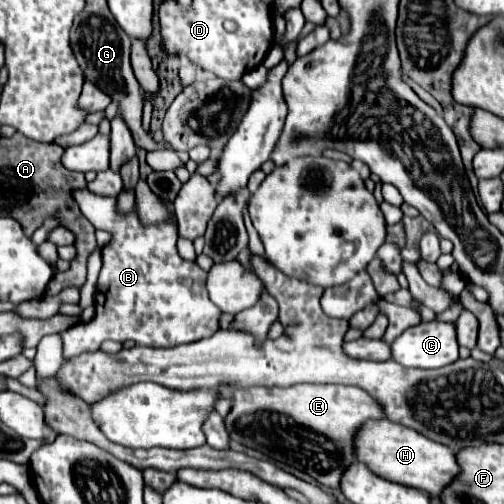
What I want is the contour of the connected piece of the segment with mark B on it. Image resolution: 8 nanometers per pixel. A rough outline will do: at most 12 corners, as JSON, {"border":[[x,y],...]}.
{"border":[[73,191],[111,231],[95,317],[63,357],[103,337],[175,347],[211,337],[221,311],[177,253],[175,223],[141,225],[115,197]]}

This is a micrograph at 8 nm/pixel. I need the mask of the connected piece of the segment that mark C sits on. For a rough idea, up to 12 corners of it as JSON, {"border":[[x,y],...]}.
{"border":[[429,321],[393,343],[403,367],[439,369],[459,359],[455,323]]}

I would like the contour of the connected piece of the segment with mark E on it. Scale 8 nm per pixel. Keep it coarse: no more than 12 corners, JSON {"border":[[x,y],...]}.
{"border":[[359,387],[233,391],[231,441],[339,487],[383,409]]}

